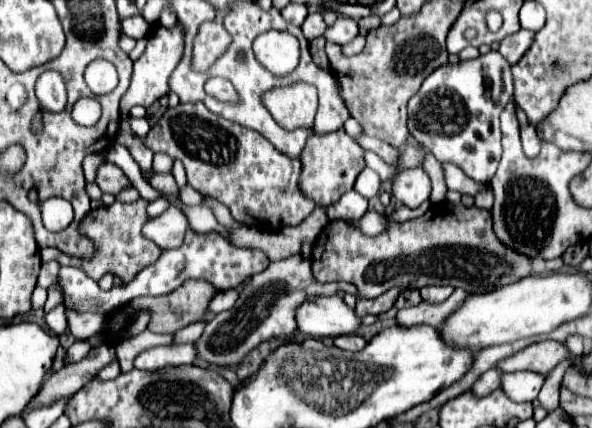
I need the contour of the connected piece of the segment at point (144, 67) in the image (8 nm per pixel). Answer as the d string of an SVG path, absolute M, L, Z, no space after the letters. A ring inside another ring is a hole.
M177 23L173 29L163 29L163 27L155 27L155 25L151 27L151 31L147 35L147 47L145 47L143 55L135 61L131 85L121 99L121 113L129 115L129 109L135 105L151 107L157 99L161 99L163 95L169 93L169 77L183 57L183 47L185 47L185 31L183 31L181 23Z

